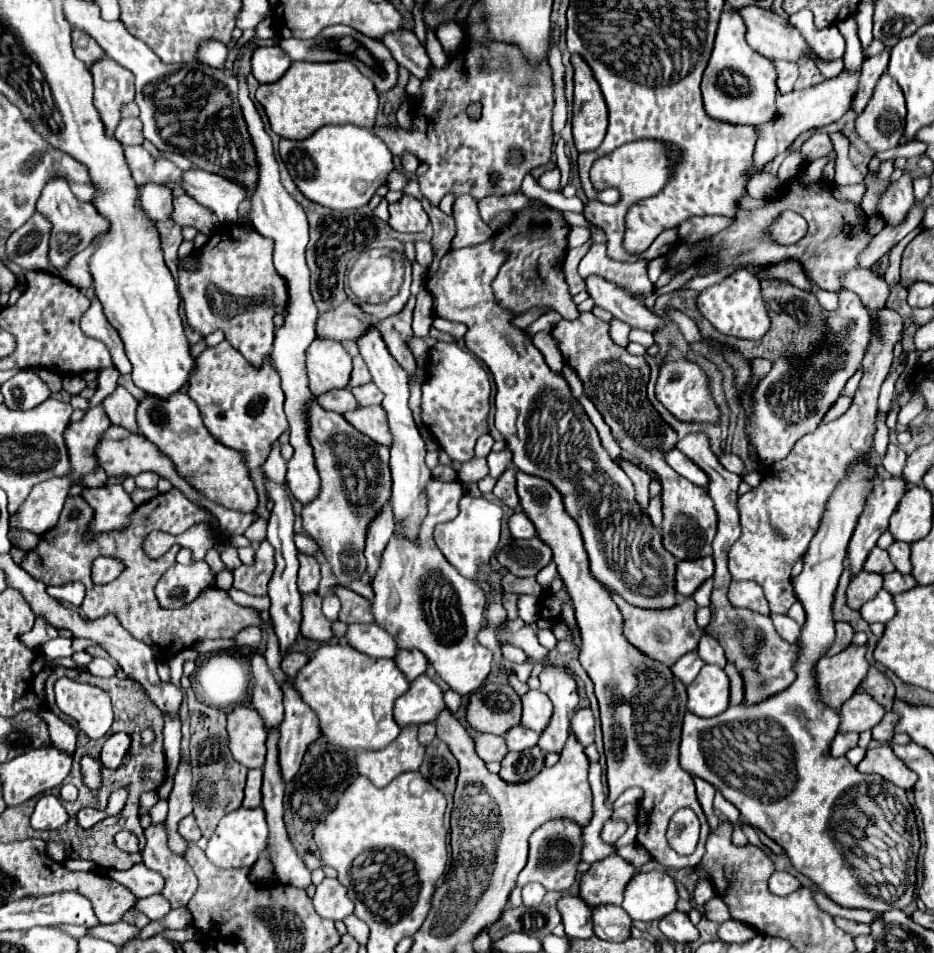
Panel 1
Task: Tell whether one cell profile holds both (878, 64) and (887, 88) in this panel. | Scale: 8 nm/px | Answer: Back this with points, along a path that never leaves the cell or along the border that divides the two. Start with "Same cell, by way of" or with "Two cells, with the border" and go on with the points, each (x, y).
Two cells, with the border (858, 114), (863, 112), (869, 99), (872, 97), (875, 85), (887, 72)

